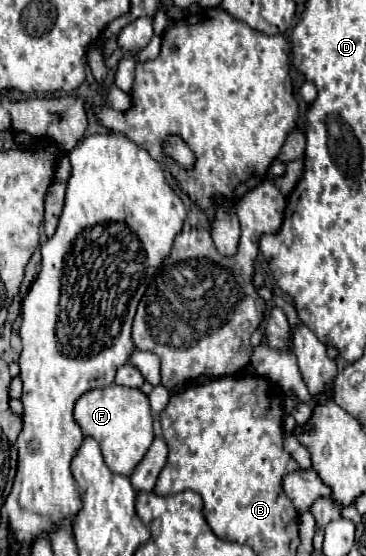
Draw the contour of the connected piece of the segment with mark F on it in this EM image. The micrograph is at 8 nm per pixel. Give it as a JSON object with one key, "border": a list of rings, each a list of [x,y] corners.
{"border":[[[109,385],[105,389],[91,389],[81,395],[75,403],[73,411],[75,421],[79,423],[85,437],[93,437],[103,453],[107,467],[119,475],[131,475],[137,463],[145,457],[149,445],[153,443],[153,417],[147,395],[139,389]]]}

